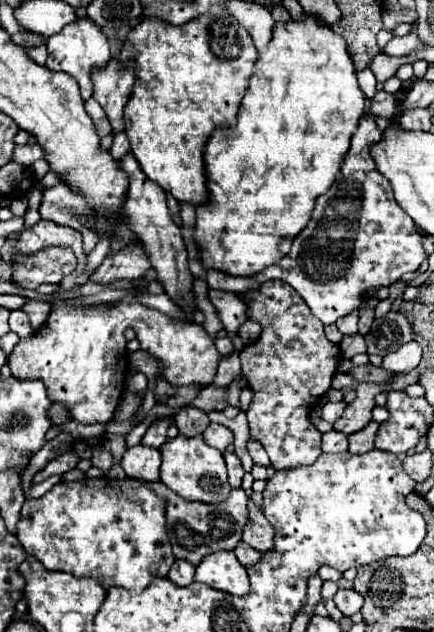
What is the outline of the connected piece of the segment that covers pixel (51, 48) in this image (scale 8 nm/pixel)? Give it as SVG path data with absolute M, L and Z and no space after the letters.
M88 16L78 18L74 22L70 22L68 26L64 26L58 34L50 36L46 40L46 48L48 48L46 66L50 70L62 70L62 72L70 74L78 82L82 98L88 100L92 96L92 68L104 66L110 60L110 44L108 44L106 34L102 32L102 28Z

